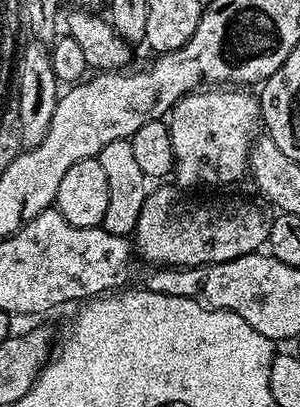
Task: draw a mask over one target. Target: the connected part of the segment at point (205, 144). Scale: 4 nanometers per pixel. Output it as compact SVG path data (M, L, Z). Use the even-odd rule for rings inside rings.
M230 86L195 90L170 109L168 127L174 151L172 176L179 180L177 183L183 189L194 188L197 184L234 184L247 179L250 148L262 124L259 97L250 92L253 91L235 90Z

